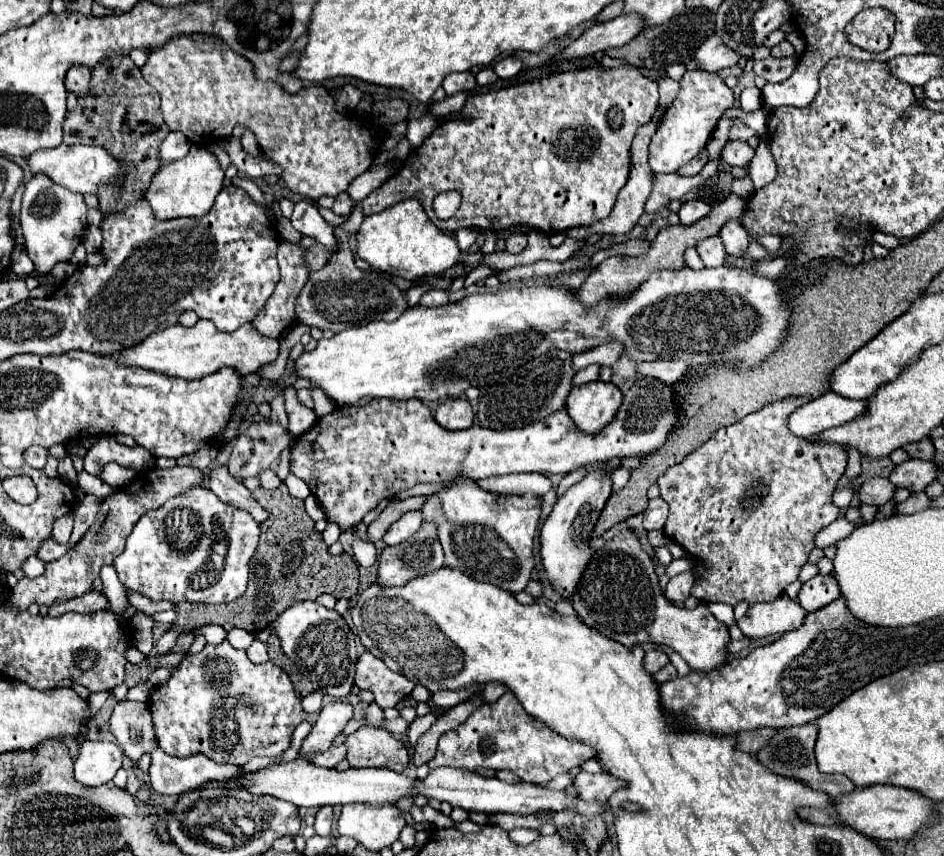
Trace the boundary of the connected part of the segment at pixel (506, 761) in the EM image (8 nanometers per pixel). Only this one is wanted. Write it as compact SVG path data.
M506 691L500 699L496 699L496 703L482 705L468 721L464 721L460 727L456 727L456 731L452 729L452 731L444 733L440 737L436 757L428 763L428 767L430 769L438 769L438 767L446 765L446 767L458 767L458 769L464 769L464 771L470 771L470 773L476 773L480 767L488 767L488 769L494 769L494 771L510 769L522 781L546 785L556 775L568 773L570 769L574 769L574 767L578 767L584 761L594 759L594 757L596 757L596 751L592 747L588 747L586 743L580 743L576 739L566 739L566 737L558 735L544 721L534 719L532 715L528 715L524 711L522 703L516 699L516 695L512 691Z

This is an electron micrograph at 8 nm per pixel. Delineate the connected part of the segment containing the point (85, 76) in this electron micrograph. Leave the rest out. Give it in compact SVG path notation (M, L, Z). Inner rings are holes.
M72 67L66 75L66 89L76 97L88 95L88 83L90 83L90 71L86 67Z

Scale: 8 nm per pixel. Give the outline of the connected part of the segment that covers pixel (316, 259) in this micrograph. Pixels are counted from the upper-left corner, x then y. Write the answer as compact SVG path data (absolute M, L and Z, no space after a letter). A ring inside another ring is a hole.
M314 243L312 247L306 249L306 261L308 261L310 271L316 271L318 267L324 267L330 259L332 259L332 253L328 253L326 247L320 245L320 243Z

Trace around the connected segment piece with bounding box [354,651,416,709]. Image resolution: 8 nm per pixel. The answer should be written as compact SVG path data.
M370 651L362 653L358 657L358 669L356 669L356 687L358 689L368 689L374 693L376 703L386 709L386 707L396 707L410 691L414 689L416 683L406 679L404 675L388 669L382 659L374 657Z

